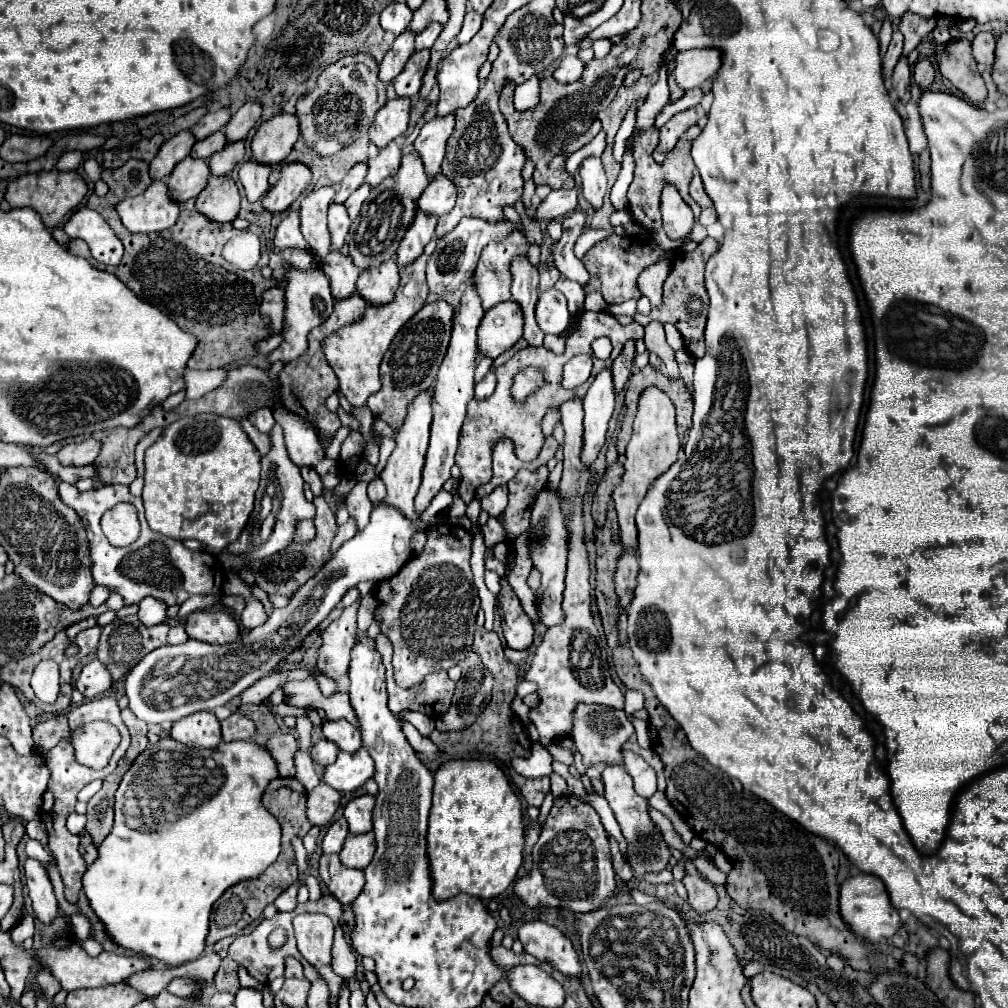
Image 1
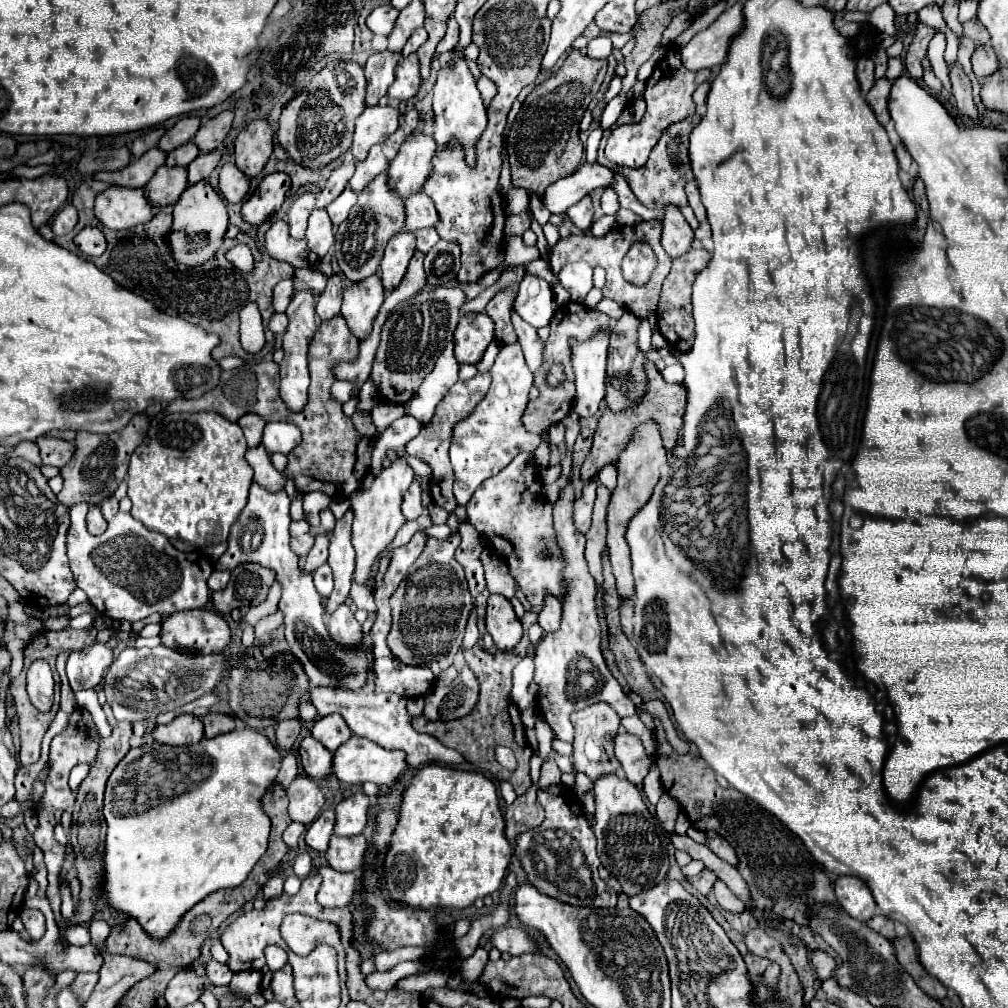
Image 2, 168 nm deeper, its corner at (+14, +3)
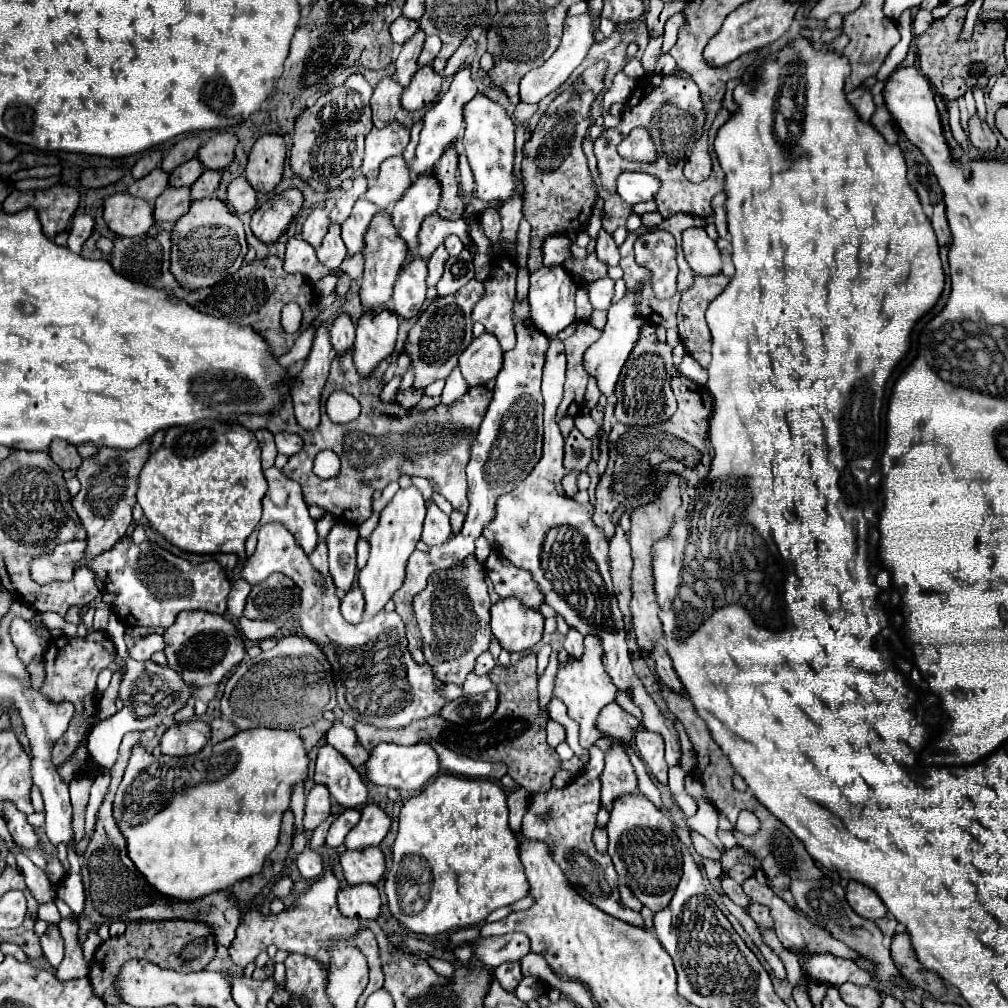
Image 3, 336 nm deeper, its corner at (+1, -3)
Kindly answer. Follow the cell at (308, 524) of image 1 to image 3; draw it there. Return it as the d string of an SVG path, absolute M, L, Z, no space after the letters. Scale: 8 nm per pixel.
M321 541L317 545L317 549L309 555L311 565L321 573L321 575L329 575L329 565L327 565L327 545Z

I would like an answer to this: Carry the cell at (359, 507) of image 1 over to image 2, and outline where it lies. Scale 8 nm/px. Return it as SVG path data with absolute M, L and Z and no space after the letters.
M348 509L342 519L336 521L336 527L330 535L330 547L328 547L328 565L334 573L334 591L326 599L326 613L330 615L340 605L346 603L352 575L354 575L354 547L352 547L352 519L354 513Z

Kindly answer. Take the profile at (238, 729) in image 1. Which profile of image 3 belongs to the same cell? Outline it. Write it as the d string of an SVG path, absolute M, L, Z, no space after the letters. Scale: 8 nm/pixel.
M221 717L221 719L211 721L211 743L219 743L235 733L237 733L237 729L235 729L235 725L229 723L229 719Z

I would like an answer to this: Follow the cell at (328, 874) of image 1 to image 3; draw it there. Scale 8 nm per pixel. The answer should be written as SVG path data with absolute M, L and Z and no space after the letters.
M371 885L341 889L337 895L337 903L343 915L357 919L377 919L381 911L379 891Z

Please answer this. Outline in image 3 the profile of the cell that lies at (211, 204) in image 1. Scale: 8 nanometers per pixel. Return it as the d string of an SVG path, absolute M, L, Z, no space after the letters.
M215 197L191 203L189 211L175 223L171 231L171 273L187 291L211 287L227 275L239 271L245 253L247 241L241 219Z

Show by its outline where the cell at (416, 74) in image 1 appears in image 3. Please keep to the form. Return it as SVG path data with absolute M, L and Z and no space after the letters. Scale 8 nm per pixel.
M431 65L421 67L415 73L411 85L403 91L403 99L401 99L403 109L419 111L419 109L431 105L441 91L441 81L443 81L441 75L435 73Z

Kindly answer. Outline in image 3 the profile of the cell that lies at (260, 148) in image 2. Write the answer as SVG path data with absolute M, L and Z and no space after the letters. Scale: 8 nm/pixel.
M263 135L249 153L245 177L259 193L271 193L283 177L285 145L279 135Z

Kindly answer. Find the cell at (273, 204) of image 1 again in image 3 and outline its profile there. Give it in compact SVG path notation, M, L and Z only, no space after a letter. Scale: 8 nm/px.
M287 189L275 199L263 203L251 217L251 231L263 243L275 243L289 227L291 219L303 205L299 189Z

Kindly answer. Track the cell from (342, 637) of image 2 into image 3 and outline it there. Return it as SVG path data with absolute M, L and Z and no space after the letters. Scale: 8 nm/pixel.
M353 587L345 593L345 597L341 599L341 615L349 621L349 623L359 623L363 619L363 591L359 587Z

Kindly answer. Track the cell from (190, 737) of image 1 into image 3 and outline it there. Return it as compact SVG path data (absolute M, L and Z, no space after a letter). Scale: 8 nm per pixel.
M189 721L169 727L161 739L161 753L169 757L187 757L199 753L209 741L211 729L203 721Z

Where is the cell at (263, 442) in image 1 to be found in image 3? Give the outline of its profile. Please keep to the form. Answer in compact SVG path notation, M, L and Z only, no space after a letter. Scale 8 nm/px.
M269 467L265 471L265 479L269 483L269 491L263 497L263 517L261 517L256 527L257 530L249 536L245 543L247 556L251 556L255 551L258 529L260 529L261 525L267 525L267 523L281 523L283 527L287 527L295 535L295 539L301 545L301 549L309 555L311 551L315 551L315 547L319 543L319 537L317 537L316 522L309 517L309 511L307 511L307 505L303 501L301 491L299 491L299 485L291 483L277 467Z

